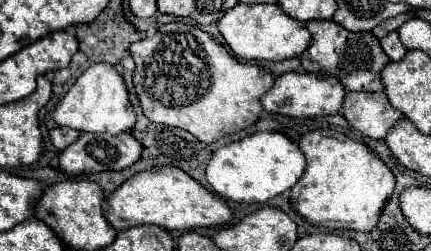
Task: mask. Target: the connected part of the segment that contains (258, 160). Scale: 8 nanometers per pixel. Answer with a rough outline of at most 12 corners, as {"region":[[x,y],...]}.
{"region":[[280,132],[218,148],[206,180],[222,198],[266,204],[306,160]]}

